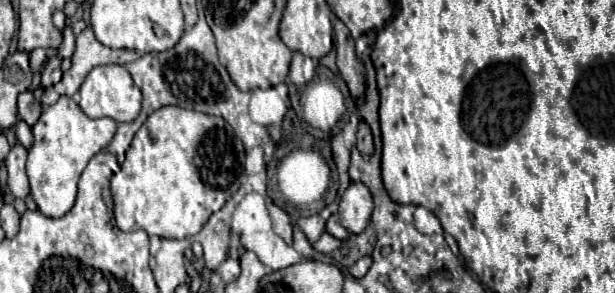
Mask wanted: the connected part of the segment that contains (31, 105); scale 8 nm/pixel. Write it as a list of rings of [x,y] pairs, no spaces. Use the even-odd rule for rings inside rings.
[[[24,91],[18,95],[18,115],[24,119],[28,125],[34,125],[42,113],[42,105],[34,99],[32,91]]]

